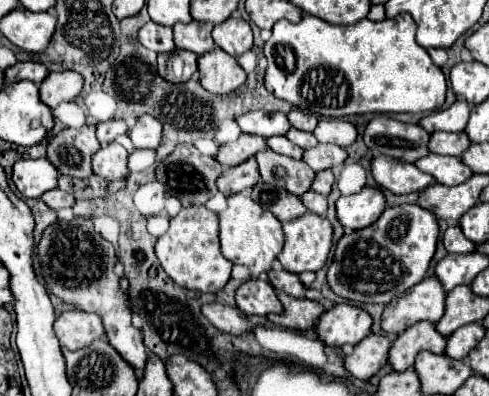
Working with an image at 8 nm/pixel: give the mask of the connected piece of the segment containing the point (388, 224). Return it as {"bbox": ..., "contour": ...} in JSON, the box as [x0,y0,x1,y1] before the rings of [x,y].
{"bbox":[328,204,438,304],"contour":[[[400,204],[386,208],[378,222],[362,230],[352,230],[338,240],[332,266],[328,268],[330,288],[354,302],[388,304],[414,284],[418,284],[436,252],[438,218],[418,204]]]}

